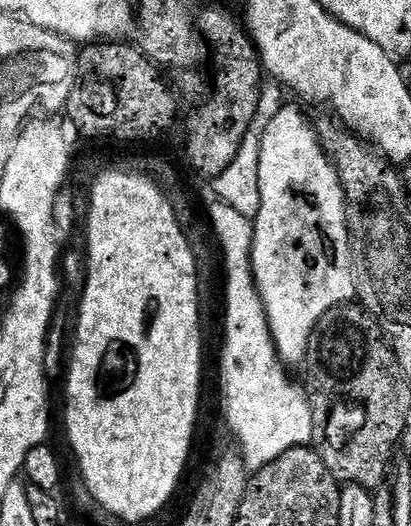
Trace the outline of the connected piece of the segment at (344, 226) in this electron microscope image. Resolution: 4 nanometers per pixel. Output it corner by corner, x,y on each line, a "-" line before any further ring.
284,108
272,116
272,121
260,132
260,157
258,158
258,190
262,194
262,206
258,210
252,229
252,276
256,280
256,291
264,304
264,313
268,319
268,328
272,332
272,340
276,344
276,353
285,365
303,365
307,361
312,337
316,335
316,327
327,312
342,308
356,300
356,283
352,277
352,248
348,244
348,201
344,195
344,187
340,185
340,176
336,166
328,159
328,154
320,144
317,129
296,108

